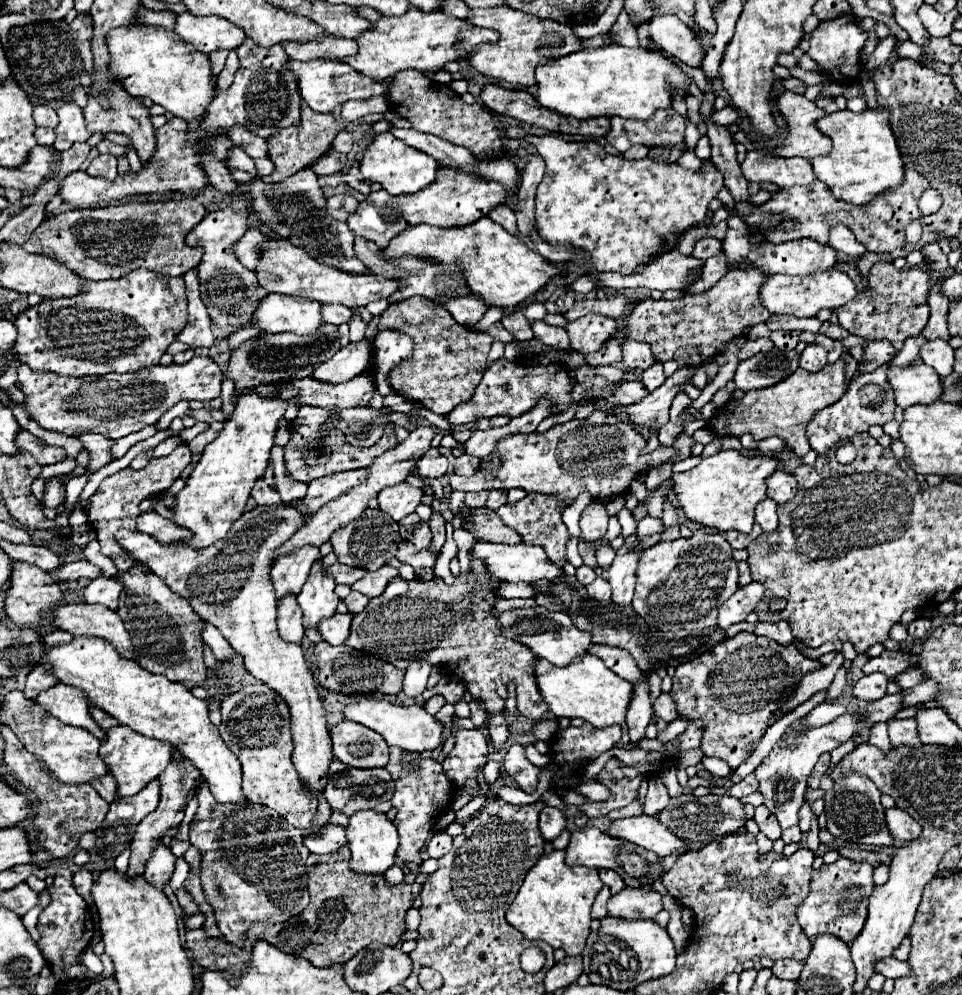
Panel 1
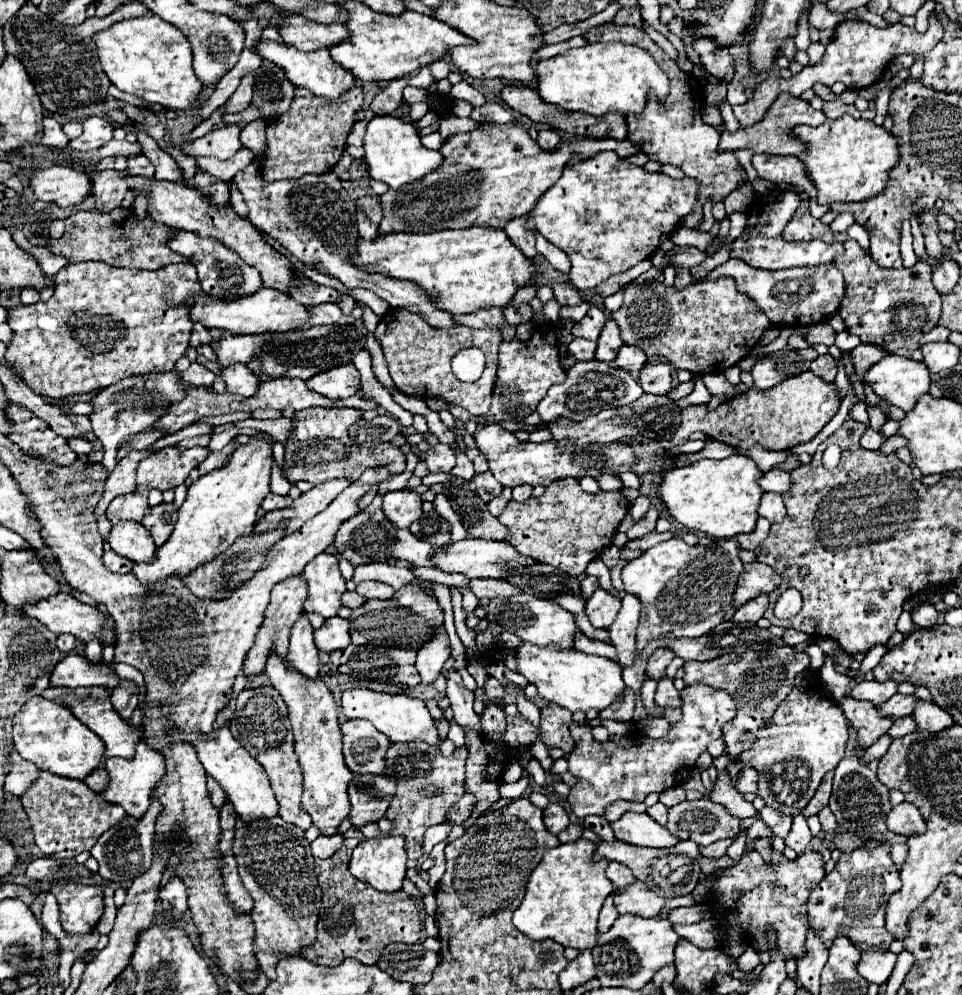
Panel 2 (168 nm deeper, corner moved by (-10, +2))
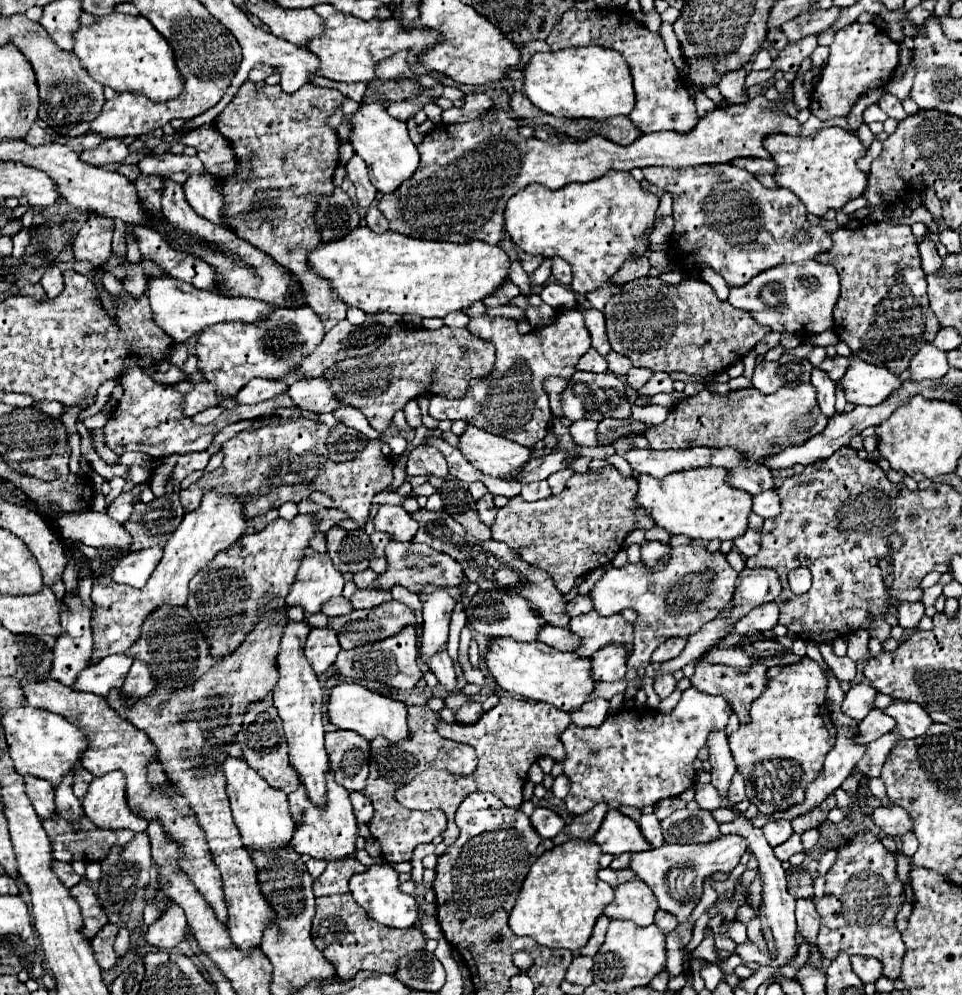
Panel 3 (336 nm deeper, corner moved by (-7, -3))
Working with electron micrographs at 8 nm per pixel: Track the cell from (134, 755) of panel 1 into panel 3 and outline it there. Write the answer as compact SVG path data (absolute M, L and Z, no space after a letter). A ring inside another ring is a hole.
M120 771L96 777L84 799L80 799L84 815L100 829L130 829L134 833L146 831L148 823L134 815L126 805L126 785Z

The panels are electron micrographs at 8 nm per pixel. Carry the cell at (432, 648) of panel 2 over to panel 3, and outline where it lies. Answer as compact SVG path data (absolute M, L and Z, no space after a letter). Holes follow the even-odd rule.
M434 591L424 601L424 637L422 637L422 661L428 663L428 659L440 651L448 641L448 625L452 611L456 607L454 597L446 591Z

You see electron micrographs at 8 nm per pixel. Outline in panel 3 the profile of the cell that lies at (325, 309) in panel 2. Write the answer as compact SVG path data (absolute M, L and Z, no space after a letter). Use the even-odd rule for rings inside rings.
M296 307L296 309L274 309L268 319L258 319L256 323L220 323L216 327L208 327L198 335L194 345L194 355L198 357L198 371L204 375L204 381L216 385L218 397L236 397L242 387L248 385L250 379L282 379L300 363L304 355L310 355L324 337L324 325L320 317L310 307Z

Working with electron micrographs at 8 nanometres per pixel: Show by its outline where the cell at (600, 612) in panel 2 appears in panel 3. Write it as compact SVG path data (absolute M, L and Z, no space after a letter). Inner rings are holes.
M590 611L572 617L568 629L582 639L580 647L574 651L576 657L592 657L594 651L606 647L608 643L620 643L628 653L632 653L632 623L628 623L622 615L600 617L596 611Z

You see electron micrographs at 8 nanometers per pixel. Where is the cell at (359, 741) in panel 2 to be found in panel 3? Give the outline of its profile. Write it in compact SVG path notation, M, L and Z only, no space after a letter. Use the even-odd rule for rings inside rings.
M356 731L326 733L326 753L336 783L346 791L364 791L368 777L370 747Z

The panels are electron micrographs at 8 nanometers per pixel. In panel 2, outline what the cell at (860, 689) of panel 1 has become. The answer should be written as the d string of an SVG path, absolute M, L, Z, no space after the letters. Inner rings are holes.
M861 680L853 686L851 696L857 700L869 700L873 704L883 704L887 702L893 694L897 692L897 682L887 680L887 682L877 682L877 680Z

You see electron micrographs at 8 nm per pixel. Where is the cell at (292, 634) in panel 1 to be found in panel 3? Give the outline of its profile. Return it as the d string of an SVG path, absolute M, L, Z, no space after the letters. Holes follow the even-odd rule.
M288 621L280 639L280 651L276 655L276 665L280 679L272 691L274 707L282 719L284 735L290 747L290 763L298 773L304 789L308 789L308 799L312 803L324 803L326 791L326 773L328 773L328 755L324 751L324 723L322 723L322 687L314 675L308 659L304 657L304 643L310 627L300 621Z

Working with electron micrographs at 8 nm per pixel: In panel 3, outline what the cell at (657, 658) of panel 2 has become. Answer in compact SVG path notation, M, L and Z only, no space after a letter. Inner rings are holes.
M668 639L664 641L652 655L652 663L664 663L664 661L670 661L672 657L678 657L680 651L684 649L684 639Z

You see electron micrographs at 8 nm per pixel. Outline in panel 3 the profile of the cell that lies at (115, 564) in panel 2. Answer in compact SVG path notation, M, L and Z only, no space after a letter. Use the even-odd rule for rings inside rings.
M152 547L152 549L144 549L144 551L130 553L126 557L120 557L120 559L116 559L116 565L114 565L110 577L114 581L130 585L130 587L144 587L150 573L160 563L162 553L164 553L162 547Z

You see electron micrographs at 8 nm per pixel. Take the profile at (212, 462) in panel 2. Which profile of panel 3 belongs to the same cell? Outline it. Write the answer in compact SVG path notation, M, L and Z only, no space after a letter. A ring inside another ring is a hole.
M310 419L298 421L278 421L264 425L260 429L242 431L238 437L222 445L224 461L212 473L204 473L202 479L192 483L188 489L180 491L180 501L184 511L194 511L200 507L204 491L218 491L218 495L236 495L244 505L244 517L254 519L264 511L278 509L282 503L300 503L308 499L312 491L326 493L336 509L344 511L360 529L366 527L372 497L384 491L392 483L392 461L382 455L381 442L370 440L366 448L353 460L346 463L332 463L328 459L326 437L328 427ZM286 485L300 485L300 489L284 489Z

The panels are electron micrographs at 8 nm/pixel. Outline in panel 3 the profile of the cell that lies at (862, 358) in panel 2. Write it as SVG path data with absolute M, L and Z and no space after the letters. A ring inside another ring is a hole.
M826 357L820 365L818 365L818 369L820 371L824 371L824 373L828 373L828 377L832 379L832 381L838 381L842 375L844 375L844 371L848 369L848 363L850 363L850 359L852 357Z

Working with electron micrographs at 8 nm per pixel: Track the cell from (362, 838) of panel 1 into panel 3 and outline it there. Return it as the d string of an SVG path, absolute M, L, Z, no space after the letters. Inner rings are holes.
M390 863L384 865L374 865L370 867L366 873L362 875L354 875L350 879L350 893L354 897L354 901L364 907L364 911L368 913L370 919L378 921L384 927L392 927L392 929L408 929L416 925L418 919L418 903L412 895L406 895L398 889L398 873L394 871L394 867Z

